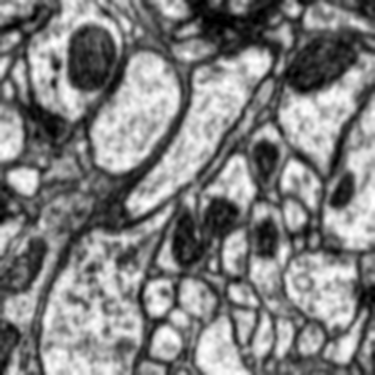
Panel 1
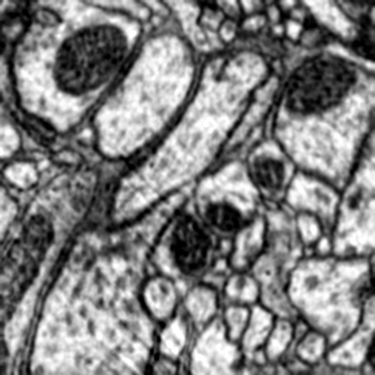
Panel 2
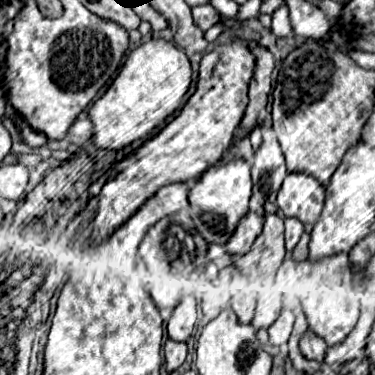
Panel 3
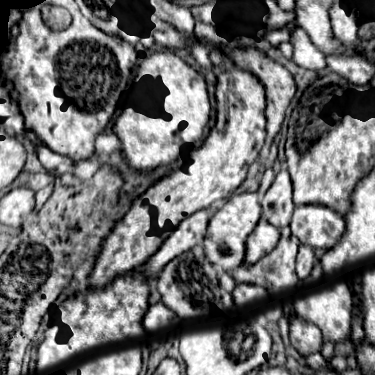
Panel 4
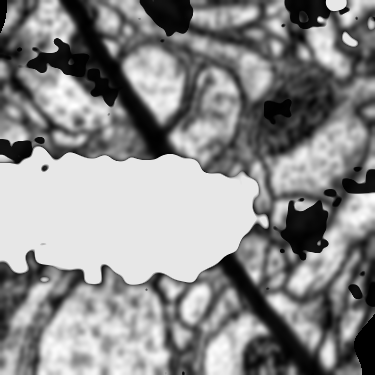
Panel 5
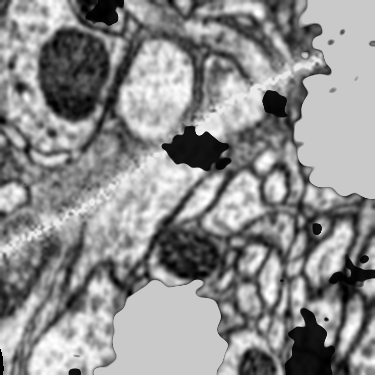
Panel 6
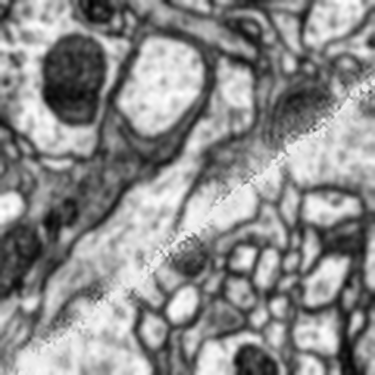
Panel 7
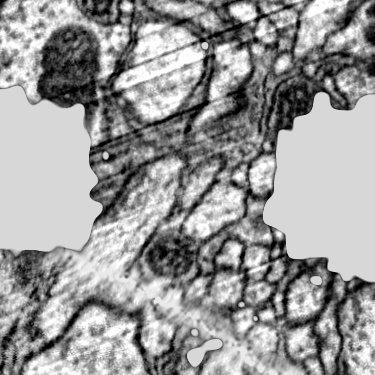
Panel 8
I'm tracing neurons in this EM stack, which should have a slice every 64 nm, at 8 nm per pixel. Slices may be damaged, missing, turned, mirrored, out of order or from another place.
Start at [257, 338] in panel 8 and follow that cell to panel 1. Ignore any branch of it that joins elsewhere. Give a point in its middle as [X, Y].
[286, 333]

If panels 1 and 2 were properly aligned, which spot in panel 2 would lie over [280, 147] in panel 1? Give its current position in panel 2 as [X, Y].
[286, 158]

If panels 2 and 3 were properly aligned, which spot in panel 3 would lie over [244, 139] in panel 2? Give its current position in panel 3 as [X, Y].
[250, 135]

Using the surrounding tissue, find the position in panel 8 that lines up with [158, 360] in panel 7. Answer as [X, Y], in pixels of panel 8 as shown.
[161, 370]

